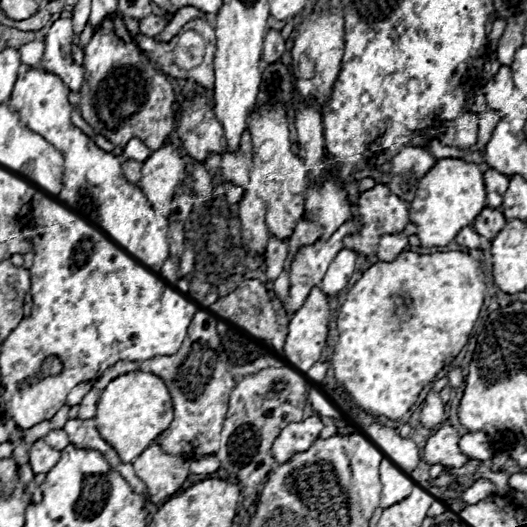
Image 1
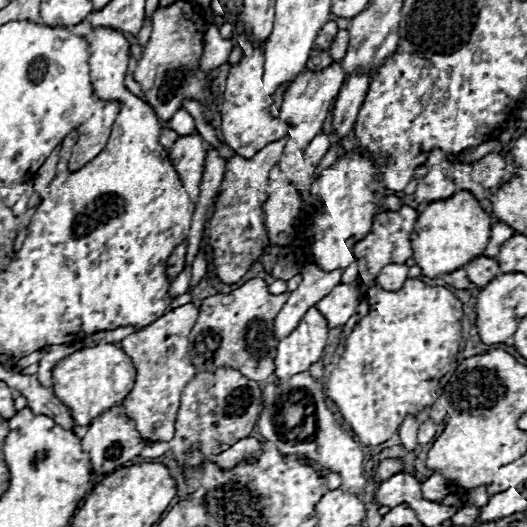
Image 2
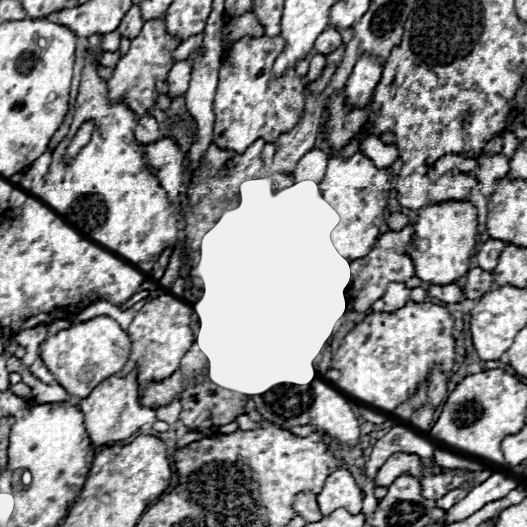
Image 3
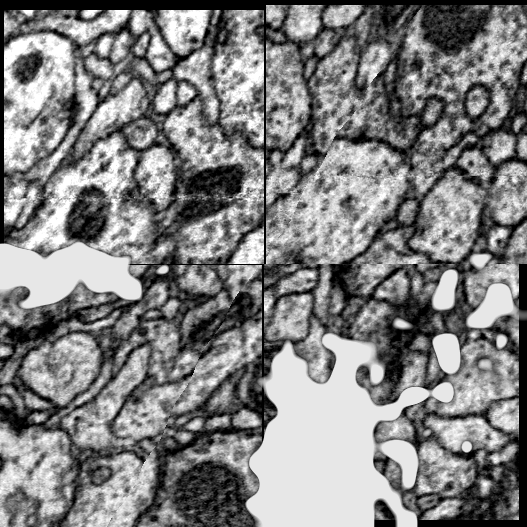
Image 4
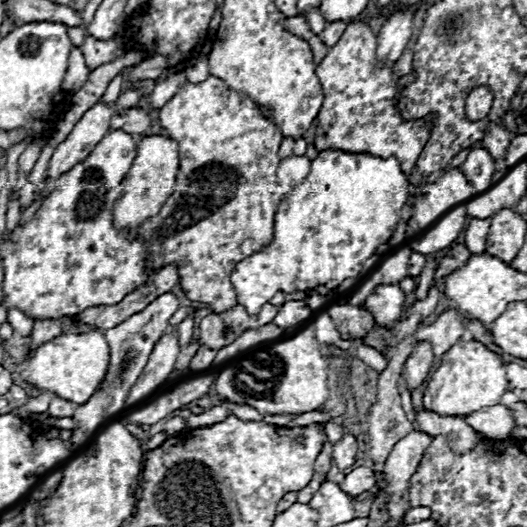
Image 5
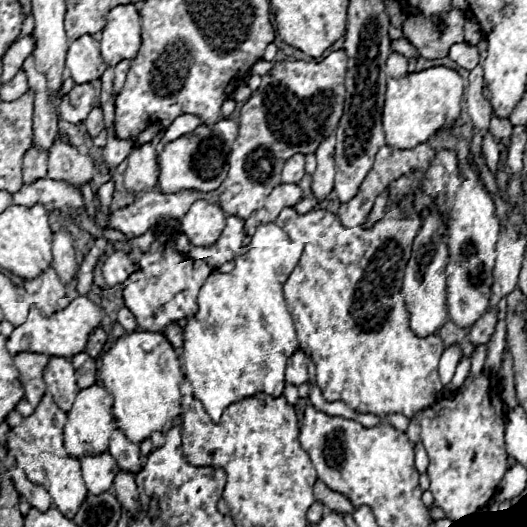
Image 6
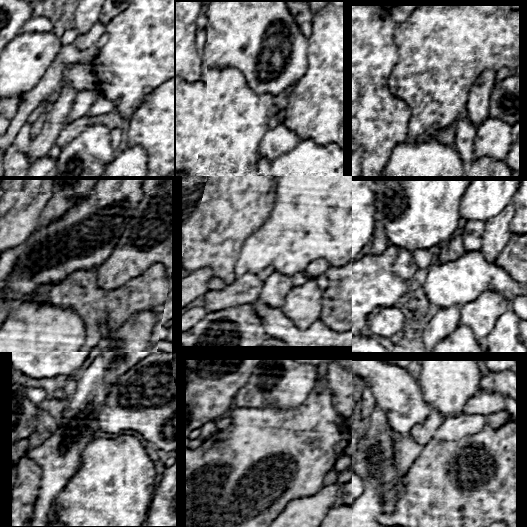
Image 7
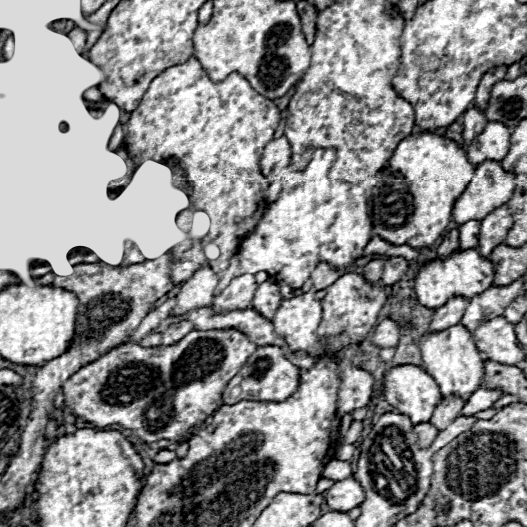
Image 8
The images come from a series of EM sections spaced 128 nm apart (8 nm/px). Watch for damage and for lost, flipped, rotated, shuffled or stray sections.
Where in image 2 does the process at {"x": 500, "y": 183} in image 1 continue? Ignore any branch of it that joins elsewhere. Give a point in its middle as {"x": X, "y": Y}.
{"x": 501, "y": 233}

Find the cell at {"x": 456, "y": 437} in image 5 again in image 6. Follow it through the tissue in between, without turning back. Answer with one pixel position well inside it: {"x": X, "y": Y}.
{"x": 54, "y": 194}

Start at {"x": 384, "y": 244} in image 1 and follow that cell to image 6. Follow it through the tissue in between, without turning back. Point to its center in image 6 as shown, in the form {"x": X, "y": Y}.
{"x": 117, "y": 265}

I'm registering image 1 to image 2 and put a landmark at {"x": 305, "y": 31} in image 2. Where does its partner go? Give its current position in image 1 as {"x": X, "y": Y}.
{"x": 246, "y": 41}

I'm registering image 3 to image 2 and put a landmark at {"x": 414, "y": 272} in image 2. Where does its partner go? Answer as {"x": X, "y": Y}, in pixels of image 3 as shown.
{"x": 415, "y": 290}

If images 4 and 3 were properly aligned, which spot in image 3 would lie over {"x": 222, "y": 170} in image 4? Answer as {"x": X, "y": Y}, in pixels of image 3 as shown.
{"x": 218, "y": 161}

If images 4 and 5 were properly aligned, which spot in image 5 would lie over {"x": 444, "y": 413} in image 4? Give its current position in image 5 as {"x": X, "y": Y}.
{"x": 441, "y": 421}

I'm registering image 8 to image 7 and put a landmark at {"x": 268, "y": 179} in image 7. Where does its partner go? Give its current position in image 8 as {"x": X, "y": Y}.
{"x": 262, "y": 193}

